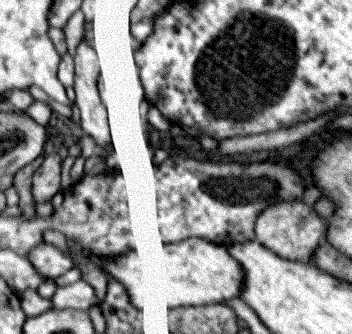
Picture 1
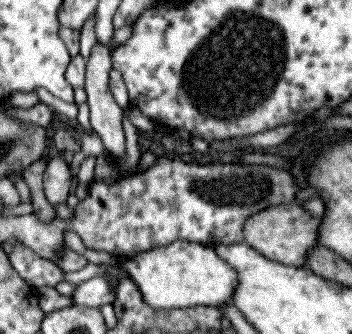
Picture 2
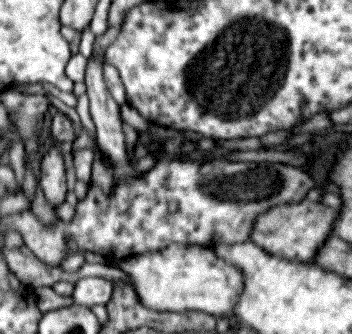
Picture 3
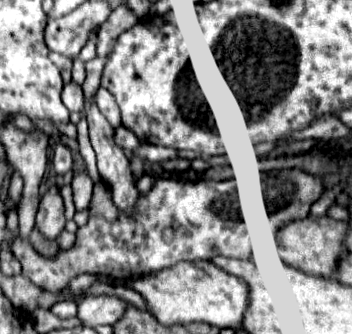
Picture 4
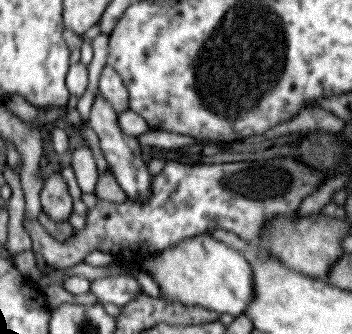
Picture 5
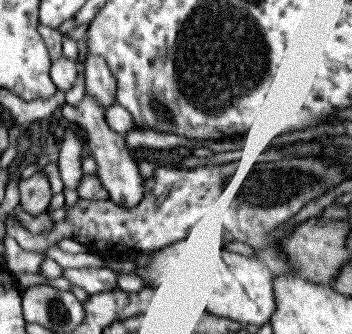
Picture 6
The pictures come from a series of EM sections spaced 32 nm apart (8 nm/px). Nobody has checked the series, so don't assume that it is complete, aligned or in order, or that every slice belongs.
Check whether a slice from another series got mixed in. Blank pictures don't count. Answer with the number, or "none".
none

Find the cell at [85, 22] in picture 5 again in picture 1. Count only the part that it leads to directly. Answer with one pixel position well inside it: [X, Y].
[63, 10]

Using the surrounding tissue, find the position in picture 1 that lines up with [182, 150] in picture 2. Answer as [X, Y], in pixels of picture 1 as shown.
[195, 148]

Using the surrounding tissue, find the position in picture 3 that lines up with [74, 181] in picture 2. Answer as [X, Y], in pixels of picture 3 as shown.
[71, 174]

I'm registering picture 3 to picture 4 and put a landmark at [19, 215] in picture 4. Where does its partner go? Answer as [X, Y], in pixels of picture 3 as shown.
[23, 182]

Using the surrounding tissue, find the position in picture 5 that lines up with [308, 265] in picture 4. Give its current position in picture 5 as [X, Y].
[295, 261]

